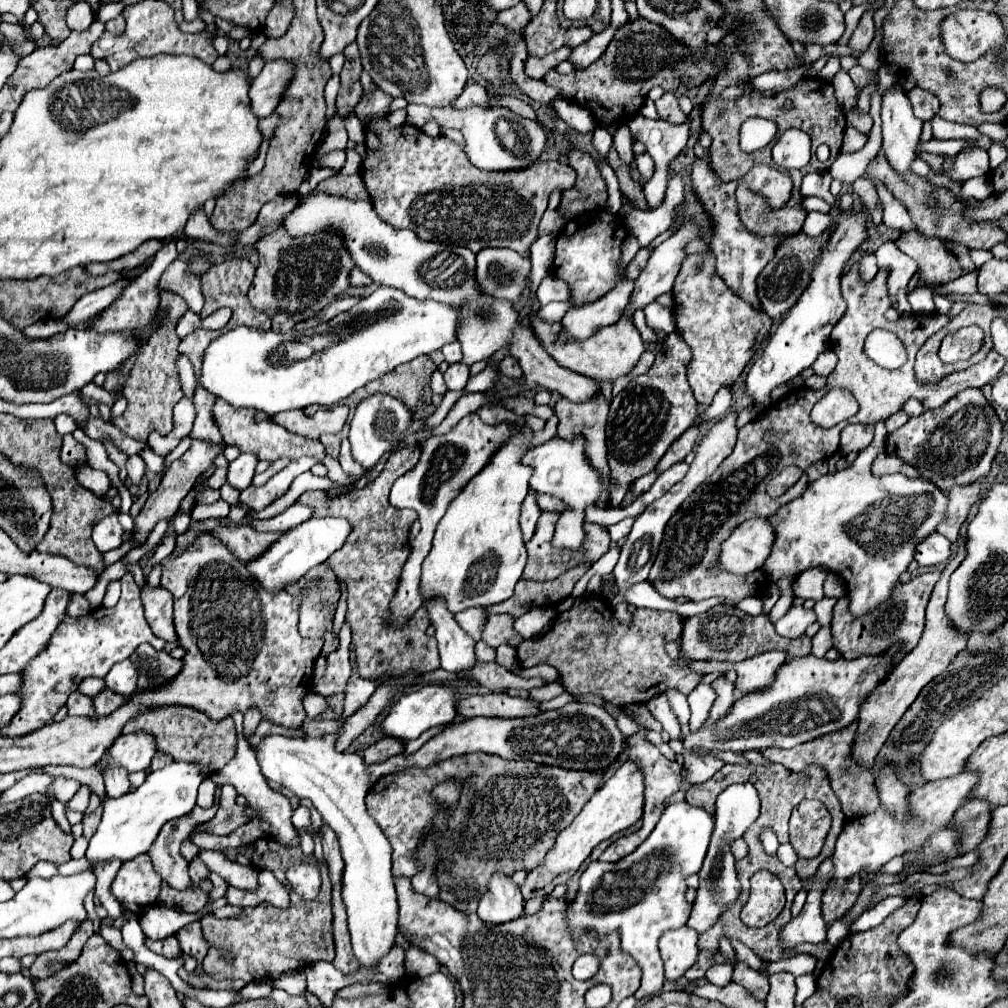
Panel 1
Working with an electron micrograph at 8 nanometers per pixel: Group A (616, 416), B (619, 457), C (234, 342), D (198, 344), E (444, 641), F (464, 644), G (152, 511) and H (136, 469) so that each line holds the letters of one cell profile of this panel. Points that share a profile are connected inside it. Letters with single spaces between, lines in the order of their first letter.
A B
C
D
E F
G
H

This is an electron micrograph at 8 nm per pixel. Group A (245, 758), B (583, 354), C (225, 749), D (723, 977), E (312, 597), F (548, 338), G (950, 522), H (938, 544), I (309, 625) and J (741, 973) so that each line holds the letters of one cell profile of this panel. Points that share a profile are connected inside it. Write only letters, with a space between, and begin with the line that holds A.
A
B F
C
D
E I
G
H
J

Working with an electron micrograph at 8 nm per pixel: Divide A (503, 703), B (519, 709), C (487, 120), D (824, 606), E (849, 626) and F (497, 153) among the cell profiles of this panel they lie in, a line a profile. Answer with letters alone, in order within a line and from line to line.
A B
C F
D
E

